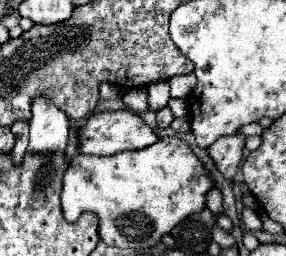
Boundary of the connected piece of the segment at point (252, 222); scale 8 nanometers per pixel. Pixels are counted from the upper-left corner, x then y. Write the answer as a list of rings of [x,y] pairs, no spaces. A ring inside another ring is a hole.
[[[244,208],[241,213],[241,218],[246,228],[251,231],[259,231],[259,227],[261,227],[262,224],[259,221],[259,216],[255,211]]]

